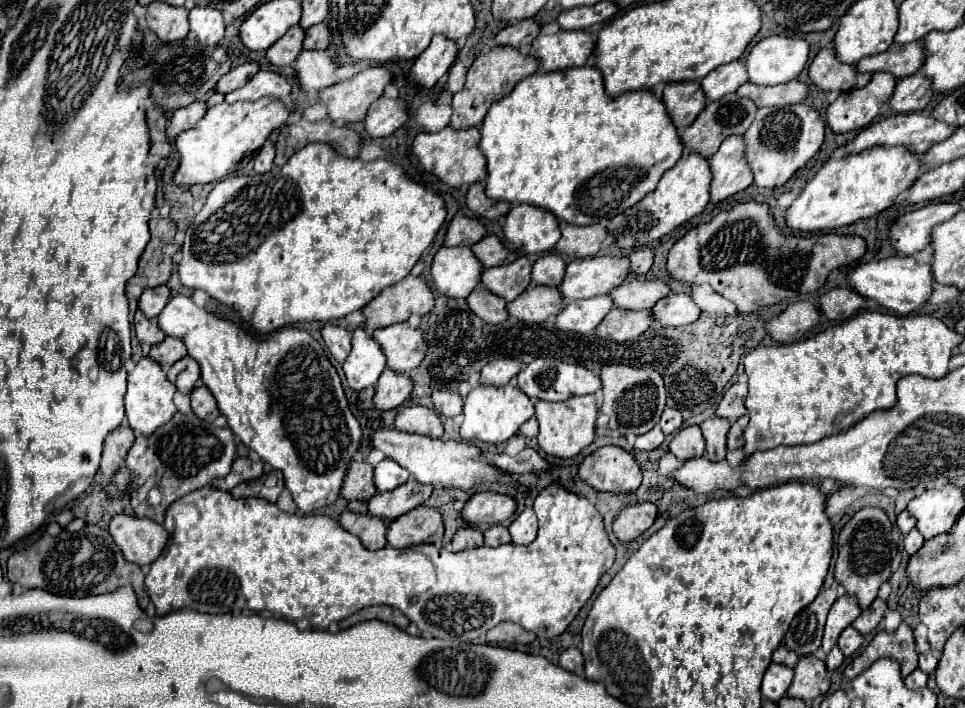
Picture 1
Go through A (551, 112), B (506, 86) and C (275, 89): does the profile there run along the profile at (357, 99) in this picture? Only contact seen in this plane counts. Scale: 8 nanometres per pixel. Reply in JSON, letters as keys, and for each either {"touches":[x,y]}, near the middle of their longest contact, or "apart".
{"A":"apart","B":"apart","C":"apart"}

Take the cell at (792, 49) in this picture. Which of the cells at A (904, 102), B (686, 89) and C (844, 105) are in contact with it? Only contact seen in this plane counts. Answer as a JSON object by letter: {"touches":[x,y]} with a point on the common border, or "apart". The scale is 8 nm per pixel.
{"A":"apart","B":"apart","C":"apart"}

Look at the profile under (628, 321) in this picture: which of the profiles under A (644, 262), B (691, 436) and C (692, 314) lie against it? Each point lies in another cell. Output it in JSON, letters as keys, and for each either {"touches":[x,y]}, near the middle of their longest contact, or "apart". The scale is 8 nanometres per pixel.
{"A":"apart","B":"apart","C":{"touches":[653,317]}}

